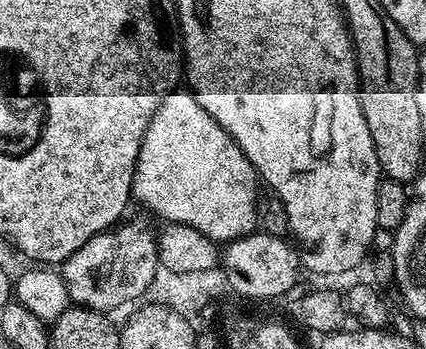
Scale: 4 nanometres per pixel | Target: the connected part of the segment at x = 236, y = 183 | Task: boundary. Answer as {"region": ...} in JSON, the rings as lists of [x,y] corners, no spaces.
{"region":[[[175,88],[156,108],[156,116],[148,124],[148,132],[144,132],[140,144],[140,156],[134,169],[133,197],[138,198],[154,213],[159,214],[167,223],[190,225],[204,236],[210,237],[214,243],[229,244],[245,234],[255,233],[258,226],[258,199],[260,197],[260,179],[254,165],[244,156],[244,152],[200,108],[193,94],[186,88]]]}

